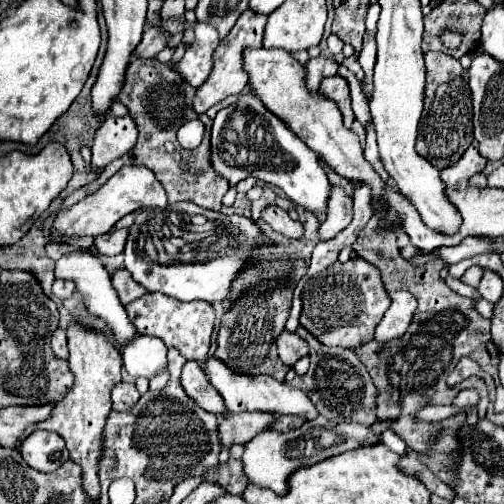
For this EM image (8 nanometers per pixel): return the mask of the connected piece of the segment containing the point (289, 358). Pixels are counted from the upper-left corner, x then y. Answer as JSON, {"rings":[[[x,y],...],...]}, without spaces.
{"rings":[[[283,331],[279,335],[279,341],[277,341],[277,347],[279,347],[279,359],[287,365],[287,367],[293,367],[301,357],[307,355],[309,351],[309,345],[297,335],[297,333],[289,333],[289,331]]]}

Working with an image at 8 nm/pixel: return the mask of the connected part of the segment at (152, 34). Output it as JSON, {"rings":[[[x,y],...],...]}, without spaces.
{"rings":[[[147,29],[143,33],[141,43],[135,47],[133,57],[149,59],[149,57],[155,57],[161,49],[165,49],[165,33],[161,29]]]}

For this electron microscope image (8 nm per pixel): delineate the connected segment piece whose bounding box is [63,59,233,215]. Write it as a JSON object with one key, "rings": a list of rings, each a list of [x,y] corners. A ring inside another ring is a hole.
{"rings":[[[131,59],[127,73],[125,73],[125,85],[119,93],[119,103],[123,103],[129,109],[129,115],[133,117],[137,129],[139,129],[139,137],[135,147],[131,149],[131,153],[111,161],[101,177],[97,177],[93,183],[77,189],[75,193],[71,193],[65,199],[65,207],[75,205],[79,199],[85,199],[87,195],[95,193],[101,185],[105,185],[105,181],[109,177],[113,177],[121,167],[125,165],[143,165],[147,169],[151,169],[157,177],[157,181],[165,187],[167,195],[169,195],[169,203],[177,203],[177,201],[191,201],[199,207],[211,209],[211,211],[221,211],[223,215],[233,215],[233,207],[223,207],[221,199],[227,193],[229,185],[227,181],[223,181],[221,177],[215,177],[215,173],[211,173],[211,163],[207,161],[207,153],[209,153],[209,133],[211,133],[211,119],[207,115],[197,115],[191,109],[191,101],[193,101],[195,89],[187,89],[187,85],[183,85],[183,81],[179,81],[179,75],[175,71],[175,67],[167,65],[167,63],[159,63],[157,59],[151,61],[139,61],[139,59]],[[187,117],[193,119],[201,119],[203,123],[209,123],[209,127],[205,127],[205,137],[201,141],[201,145],[193,151],[183,149],[177,143],[177,129],[181,123],[187,121]]]}

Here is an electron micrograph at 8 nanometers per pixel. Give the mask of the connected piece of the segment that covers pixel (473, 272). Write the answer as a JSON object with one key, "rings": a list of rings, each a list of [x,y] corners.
{"rings":[[[469,267],[467,271],[465,271],[465,275],[461,277],[461,281],[465,283],[465,285],[471,285],[471,287],[479,287],[479,281],[481,281],[481,277],[483,277],[483,269],[481,267]]]}

